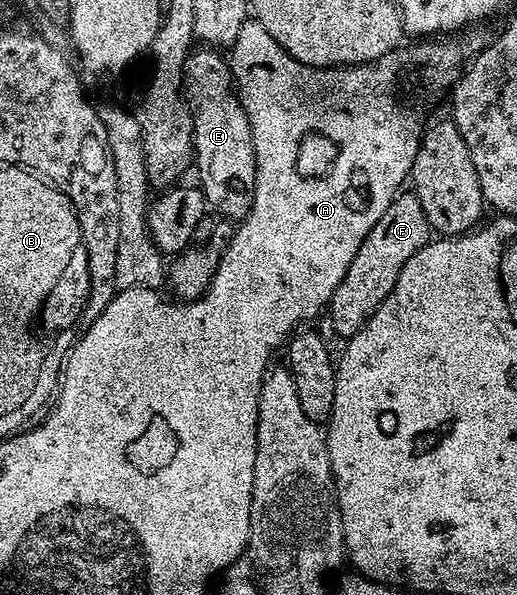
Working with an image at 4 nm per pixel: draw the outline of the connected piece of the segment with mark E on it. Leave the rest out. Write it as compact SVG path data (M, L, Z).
M198 48L186 59L182 70L182 84L188 95L188 105L194 115L194 158L202 195L211 207L219 210L221 217L227 220L241 220L248 216L254 199L256 184L256 152L252 144L252 128L248 124L248 116L244 112L244 104L238 99L234 84L234 74L230 71L229 61L222 58L217 49Z

